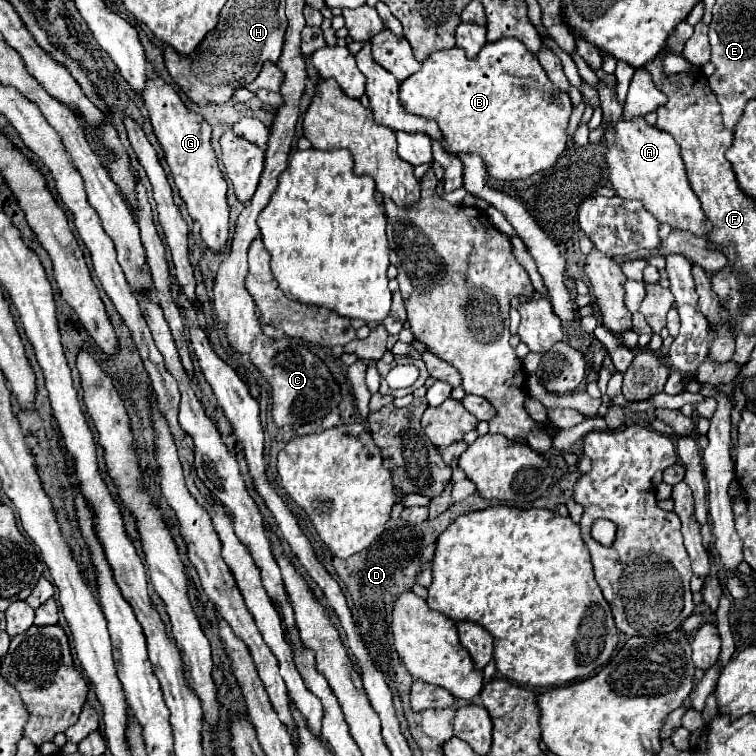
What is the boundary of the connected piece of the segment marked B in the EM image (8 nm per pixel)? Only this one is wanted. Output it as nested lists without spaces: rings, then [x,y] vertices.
[[[501,38],[481,48],[477,58],[469,60],[465,50],[451,48],[433,52],[419,72],[409,76],[401,84],[401,102],[407,112],[437,120],[443,134],[443,148],[451,154],[479,154],[491,178],[519,180],[545,170],[555,164],[567,144],[567,124],[573,112],[571,100],[565,92],[557,90],[549,82],[543,66],[535,54],[525,50],[525,44],[517,38]]]

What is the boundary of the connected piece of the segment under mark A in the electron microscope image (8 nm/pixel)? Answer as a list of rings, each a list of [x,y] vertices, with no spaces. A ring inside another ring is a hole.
[[[599,80],[597,92],[601,98],[601,112],[603,112],[603,142],[607,144],[605,164],[609,172],[609,180],[621,198],[641,200],[645,208],[659,220],[669,222],[675,230],[687,230],[697,236],[707,236],[711,224],[705,222],[701,204],[693,194],[685,166],[681,160],[681,150],[673,136],[661,132],[657,126],[647,124],[643,116],[625,120],[623,118],[623,104],[617,100],[617,84],[607,84]]]

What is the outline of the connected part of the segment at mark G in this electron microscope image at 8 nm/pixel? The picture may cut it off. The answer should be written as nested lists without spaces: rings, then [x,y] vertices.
[[[157,74],[149,78],[145,90],[141,92],[145,108],[149,110],[149,118],[155,130],[157,140],[165,150],[165,160],[171,168],[175,186],[193,220],[201,224],[201,236],[205,244],[219,252],[229,234],[229,204],[227,204],[227,182],[221,176],[215,150],[211,146],[211,126],[203,120],[203,116],[191,112],[173,86],[163,82]]]

